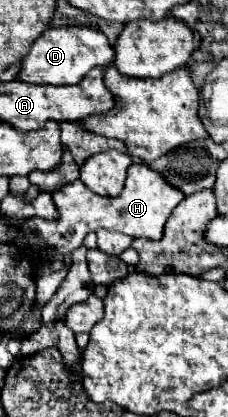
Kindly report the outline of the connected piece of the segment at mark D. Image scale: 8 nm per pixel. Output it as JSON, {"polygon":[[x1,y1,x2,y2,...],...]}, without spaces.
{"polygon":[[56,27,46,29,30,47,20,67,20,81,34,85,72,85,94,67,108,67,114,59,114,49,106,35,90,27]]}

